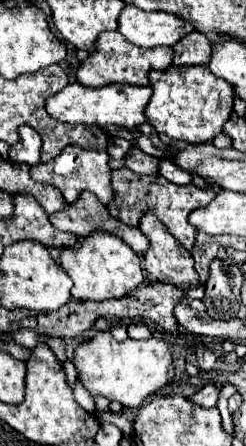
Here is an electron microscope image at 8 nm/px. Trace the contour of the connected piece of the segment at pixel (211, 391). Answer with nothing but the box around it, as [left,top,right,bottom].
[188,385,218,407]

